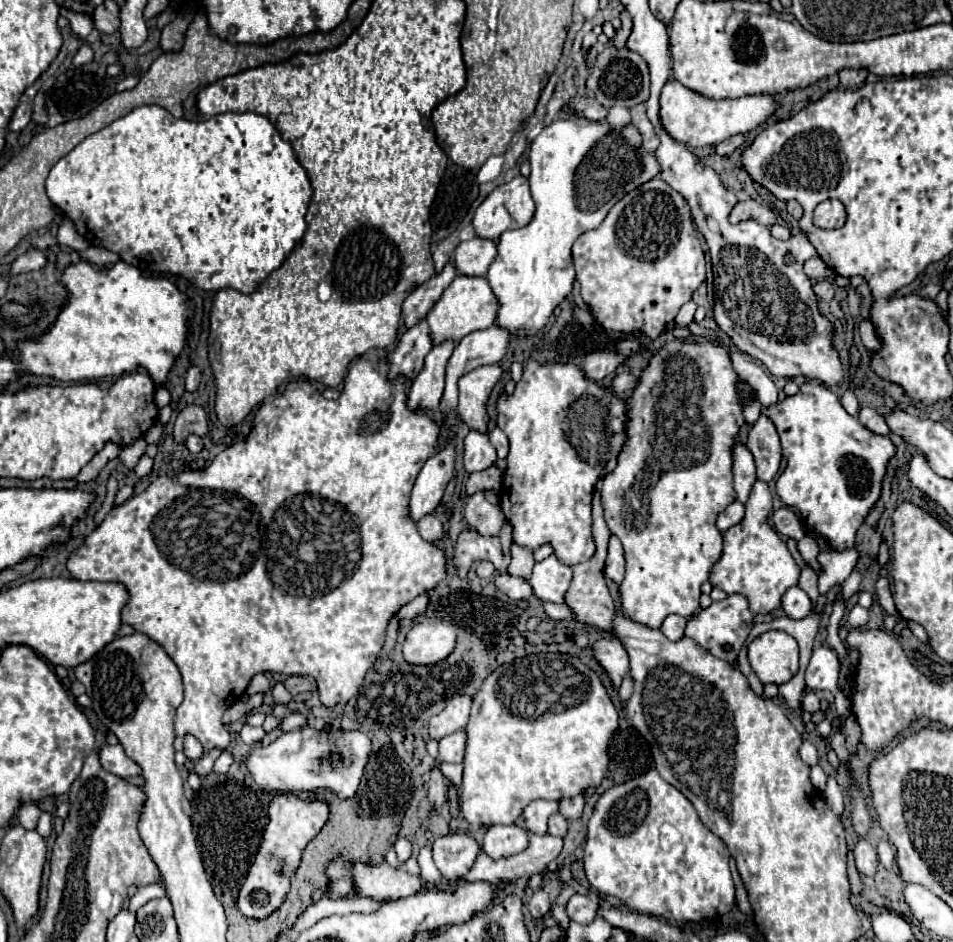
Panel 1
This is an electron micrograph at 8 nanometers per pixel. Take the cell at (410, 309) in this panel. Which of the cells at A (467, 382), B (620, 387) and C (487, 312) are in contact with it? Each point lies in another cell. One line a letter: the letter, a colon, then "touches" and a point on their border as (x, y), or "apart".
A: apart
B: apart
C: touches (442, 295)

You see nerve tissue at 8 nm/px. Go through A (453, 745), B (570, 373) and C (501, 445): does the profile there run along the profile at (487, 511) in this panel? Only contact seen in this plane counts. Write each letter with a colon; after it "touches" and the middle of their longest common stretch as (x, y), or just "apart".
A: apart
B: touches (502, 512)
C: apart

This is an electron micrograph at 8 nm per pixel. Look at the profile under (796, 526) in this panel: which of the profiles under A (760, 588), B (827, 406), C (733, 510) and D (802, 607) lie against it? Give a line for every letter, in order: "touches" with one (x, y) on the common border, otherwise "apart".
A: touches (773, 527)
B: touches (798, 515)
C: apart
D: apart

